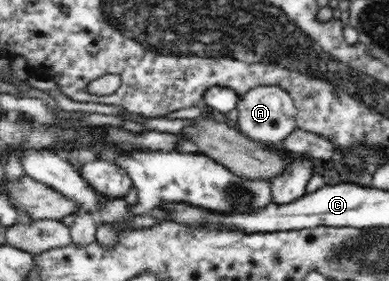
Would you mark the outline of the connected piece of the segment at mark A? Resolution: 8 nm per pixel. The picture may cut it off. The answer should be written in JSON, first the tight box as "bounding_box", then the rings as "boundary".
{"bounding_box":[237,86,298,150],"boundary":[[[259,86],[250,89],[239,98],[237,104],[238,127],[246,138],[252,142],[266,145],[268,149],[278,150],[282,141],[297,128],[298,110],[295,102],[288,92],[277,86]]]}

